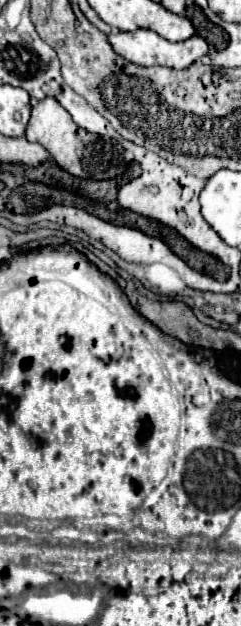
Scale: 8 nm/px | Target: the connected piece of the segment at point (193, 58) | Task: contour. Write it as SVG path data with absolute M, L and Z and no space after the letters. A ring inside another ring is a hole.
M139 28L135 32L109 34L109 38L111 38L111 48L119 56L123 56L127 62L133 62L133 64L139 64L139 66L167 66L167 68L183 70L183 68L189 68L193 62L197 62L199 58L203 58L209 52L209 44L199 36L193 36L189 40L173 44L173 42L161 38L159 34L151 32L151 30L141 30Z

